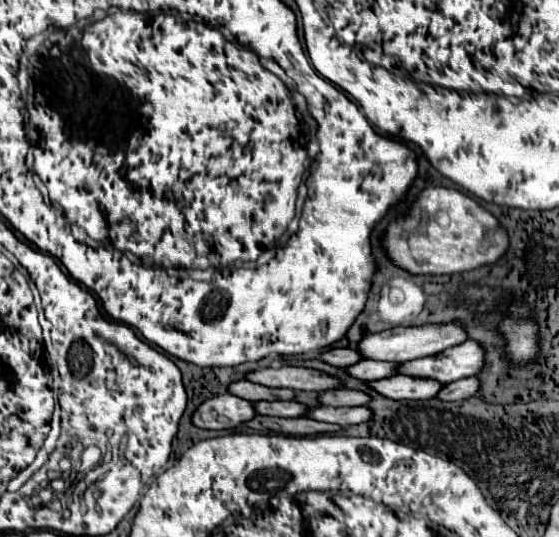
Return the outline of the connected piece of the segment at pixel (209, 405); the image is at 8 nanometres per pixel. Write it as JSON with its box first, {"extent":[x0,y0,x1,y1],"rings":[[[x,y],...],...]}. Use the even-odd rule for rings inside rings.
{"extent":[193,393,257,429],"rings":[[[231,393],[207,399],[193,415],[193,423],[201,429],[235,429],[257,415],[255,405]]]}

